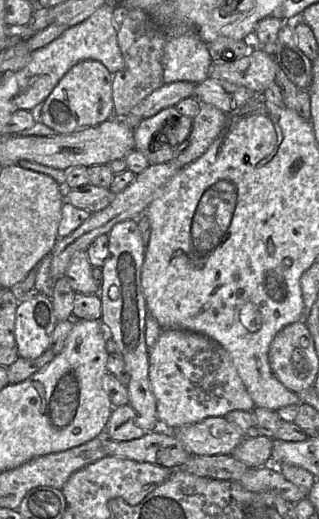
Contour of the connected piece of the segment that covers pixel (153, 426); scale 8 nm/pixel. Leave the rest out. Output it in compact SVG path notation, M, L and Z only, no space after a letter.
M136 219L117 223L108 233L109 252L101 267L103 281L100 286L100 323L121 351L130 375L127 385L129 403L136 413L136 424L145 432L159 429L156 400L149 380L149 354L145 343L146 300L141 285L142 266L146 247L143 244Z

